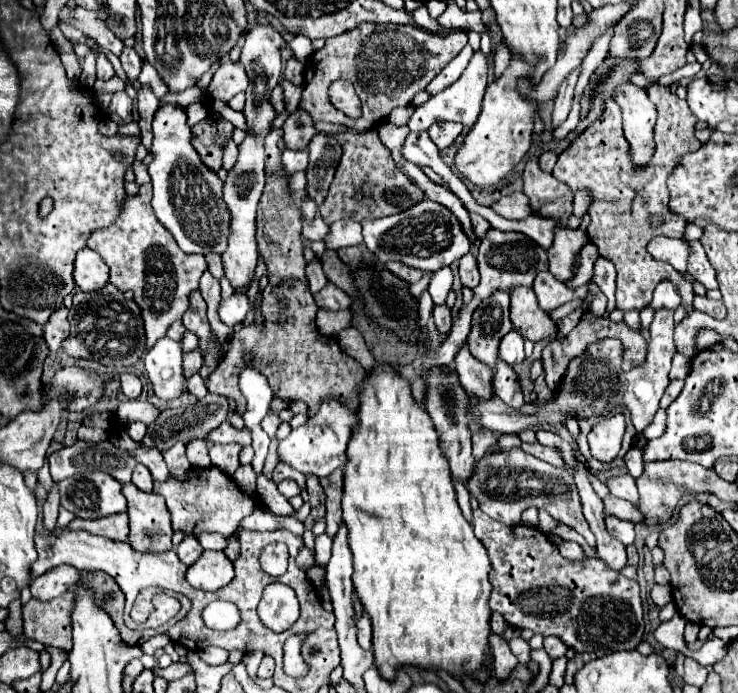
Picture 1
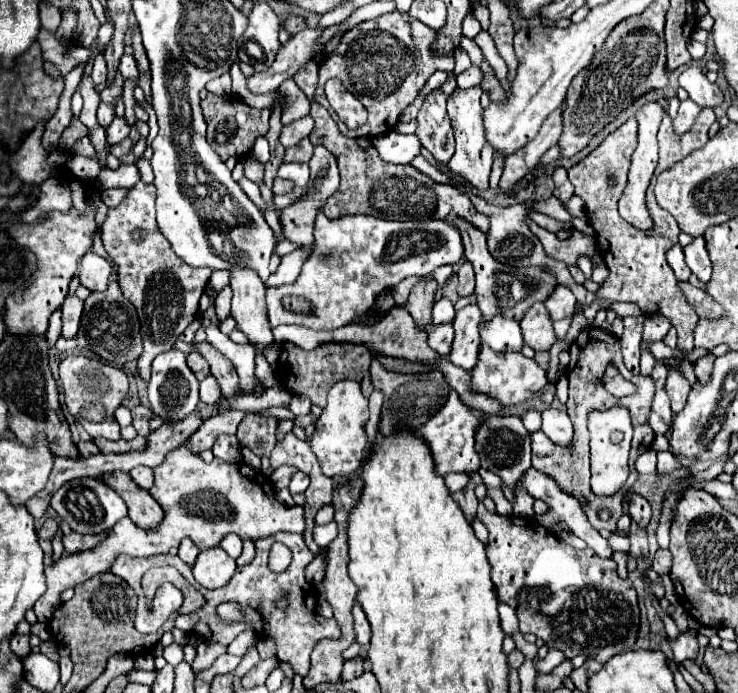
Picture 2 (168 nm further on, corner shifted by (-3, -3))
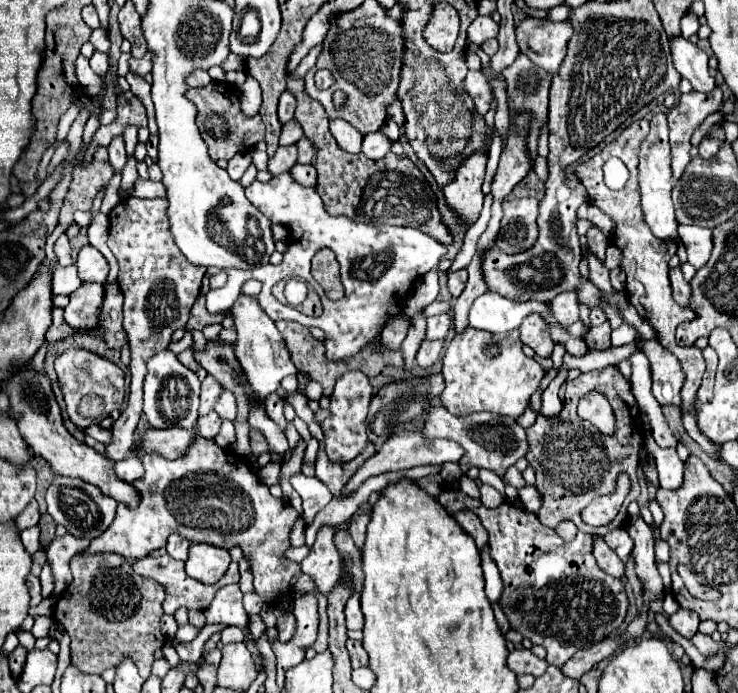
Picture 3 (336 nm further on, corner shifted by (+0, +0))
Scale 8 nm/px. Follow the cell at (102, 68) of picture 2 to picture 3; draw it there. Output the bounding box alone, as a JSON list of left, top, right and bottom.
[90,52,108,76]

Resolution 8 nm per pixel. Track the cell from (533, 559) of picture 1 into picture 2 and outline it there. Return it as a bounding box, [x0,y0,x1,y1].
[479,505,639,663]

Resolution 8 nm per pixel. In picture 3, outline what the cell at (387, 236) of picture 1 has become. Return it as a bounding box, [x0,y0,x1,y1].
[206,172,448,360]

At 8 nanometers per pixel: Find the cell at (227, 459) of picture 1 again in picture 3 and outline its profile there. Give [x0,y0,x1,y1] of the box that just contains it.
[198,410,222,440]

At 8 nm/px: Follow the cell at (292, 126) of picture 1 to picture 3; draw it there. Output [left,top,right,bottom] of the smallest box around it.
[268,146,298,176]

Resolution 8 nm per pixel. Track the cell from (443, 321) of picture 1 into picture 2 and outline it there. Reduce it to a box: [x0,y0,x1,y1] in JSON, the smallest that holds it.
[429,325,453,357]

